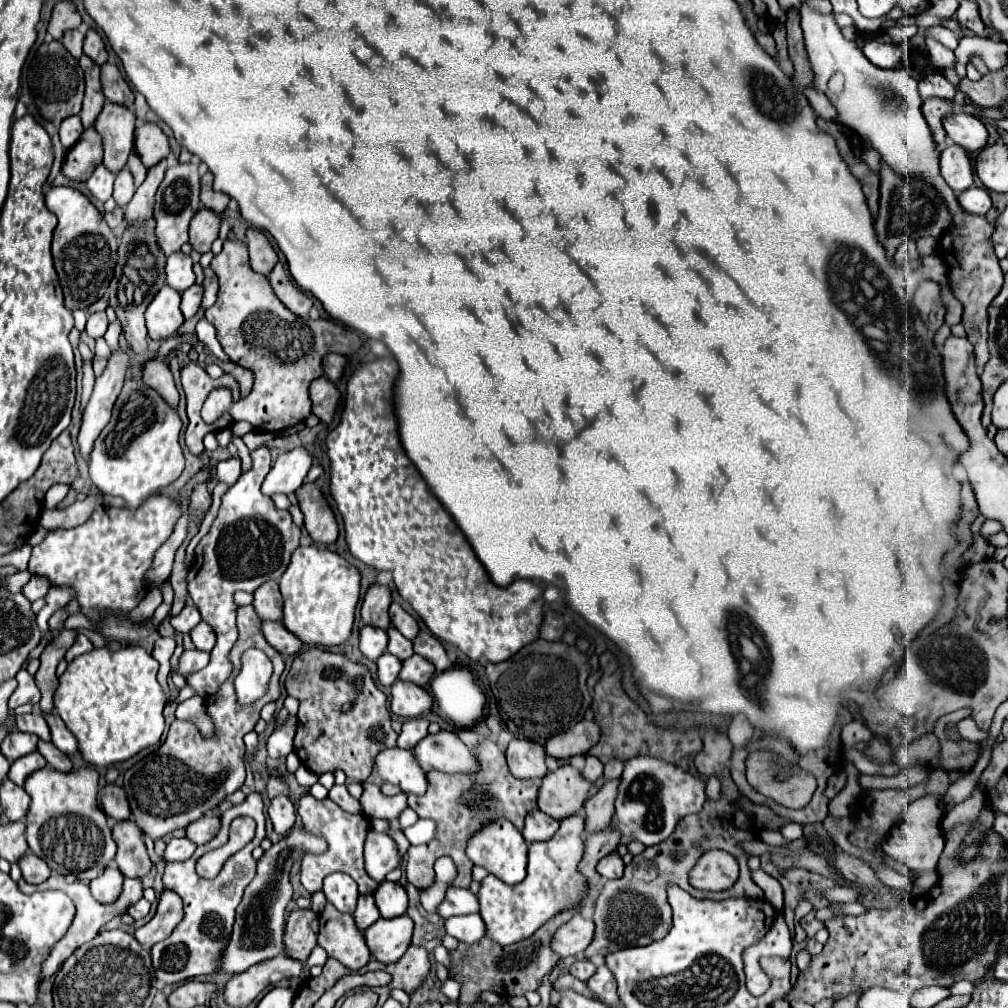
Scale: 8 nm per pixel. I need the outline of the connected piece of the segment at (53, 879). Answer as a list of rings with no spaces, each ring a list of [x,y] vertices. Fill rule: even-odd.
[[[54,874],[54,876],[50,876],[44,884],[38,884],[38,886],[32,886],[32,884],[28,884],[24,878],[18,882],[18,888],[24,892],[24,894],[34,894],[34,892],[40,892],[40,890],[62,890],[62,892],[66,892],[72,900],[74,900],[74,904],[76,904],[76,918],[74,918],[74,922],[72,922],[72,926],[70,926],[70,930],[66,932],[66,936],[52,948],[52,952],[50,952],[50,956],[48,956],[48,960],[44,962],[44,966],[42,966],[42,978],[48,978],[48,976],[52,976],[56,970],[58,970],[58,966],[78,948],[78,946],[82,946],[84,942],[90,942],[102,928],[104,928],[104,924],[108,924],[114,916],[120,916],[130,904],[134,904],[134,902],[138,902],[140,898],[142,898],[142,884],[140,884],[140,880],[136,878],[136,880],[132,880],[132,878],[126,878],[126,882],[124,882],[124,890],[122,890],[122,896],[114,902],[114,904],[100,904],[100,902],[96,902],[94,898],[92,898],[92,894],[90,894],[90,888],[84,884],[84,882],[72,882],[72,884],[68,884],[66,880],[64,880],[64,876],[58,876],[58,874]]]

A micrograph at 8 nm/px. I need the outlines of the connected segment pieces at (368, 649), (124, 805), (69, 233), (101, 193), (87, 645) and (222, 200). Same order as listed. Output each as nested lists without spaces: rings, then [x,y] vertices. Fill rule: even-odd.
[[[364,626],[360,630],[360,652],[368,660],[378,660],[378,656],[386,652],[386,644],[388,644],[388,636],[384,630],[374,626]]]
[[[106,784],[98,792],[98,802],[100,802],[100,806],[102,806],[106,816],[110,816],[114,820],[128,820],[130,806],[128,806],[126,794],[124,794],[124,790],[120,786]]]
[[[52,186],[46,192],[46,206],[58,218],[52,240],[52,256],[64,290],[64,306],[68,310],[88,310],[88,306],[106,292],[110,280],[114,278],[114,266],[118,260],[116,236],[112,234],[102,214],[92,206],[92,202],[74,188]]]
[[[100,164],[88,180],[88,190],[92,192],[94,198],[106,202],[108,198],[112,198],[112,186],[114,186],[114,174],[104,164]]]
[[[78,634],[78,638],[74,640],[74,644],[66,652],[66,662],[72,662],[78,654],[84,654],[84,652],[90,652],[94,646],[92,642],[84,636],[84,634]]]
[[[206,172],[200,178],[200,184],[202,184],[202,190],[200,190],[200,202],[202,202],[202,206],[206,206],[206,208],[210,208],[210,210],[214,210],[218,214],[224,212],[226,206],[228,206],[228,202],[230,202],[230,198],[226,194],[216,192],[212,188],[212,174],[210,172]]]

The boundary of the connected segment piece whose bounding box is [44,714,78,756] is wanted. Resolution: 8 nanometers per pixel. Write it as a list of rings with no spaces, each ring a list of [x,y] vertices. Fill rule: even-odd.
[[[44,714],[44,718],[46,718],[46,722],[48,722],[48,726],[50,726],[50,734],[52,734],[52,744],[58,748],[58,750],[62,750],[64,754],[76,754],[78,752],[78,742],[74,740],[74,736],[72,736],[72,732],[66,728],[66,724],[62,724],[62,718],[58,716],[58,714],[50,714],[50,716],[46,716]]]

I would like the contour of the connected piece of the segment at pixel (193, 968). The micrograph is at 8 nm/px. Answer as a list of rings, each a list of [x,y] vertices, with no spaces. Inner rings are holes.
[[[254,792],[254,794],[246,796],[246,800],[242,804],[232,806],[230,810],[226,810],[220,816],[220,820],[222,820],[220,832],[208,844],[198,846],[190,860],[178,862],[178,864],[166,864],[166,872],[164,872],[162,882],[164,882],[164,888],[174,890],[182,898],[182,902],[184,902],[184,918],[182,918],[182,922],[174,928],[174,932],[166,940],[154,944],[154,948],[152,948],[152,964],[154,964],[154,972],[156,972],[158,980],[162,980],[166,984],[176,984],[176,982],[200,976],[200,974],[214,974],[216,968],[220,966],[220,958],[222,958],[222,954],[224,954],[224,950],[226,950],[226,946],[230,942],[236,906],[242,900],[244,888],[256,876],[256,860],[252,858],[252,850],[256,846],[260,846],[260,842],[266,836],[262,806],[264,804],[262,804],[260,794]],[[236,816],[250,816],[250,818],[256,820],[258,828],[256,828],[254,840],[250,844],[246,844],[240,852],[230,856],[230,860],[226,860],[226,864],[224,864],[224,868],[222,868],[218,878],[202,880],[196,874],[196,870],[194,870],[196,860],[202,854],[206,854],[208,850],[214,850],[216,846],[224,844],[222,842],[222,830],[226,830]]]

